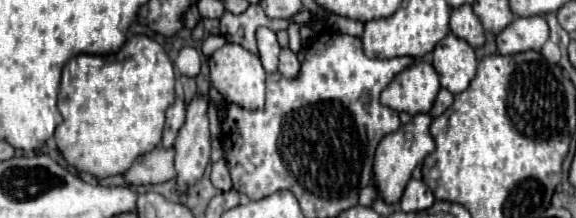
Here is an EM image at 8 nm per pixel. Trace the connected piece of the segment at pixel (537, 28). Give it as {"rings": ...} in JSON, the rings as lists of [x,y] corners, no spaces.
{"rings":[[[543,16],[515,18],[513,24],[509,24],[509,28],[505,28],[497,36],[497,50],[503,56],[527,50],[541,50],[547,38],[549,38],[549,26]]]}

